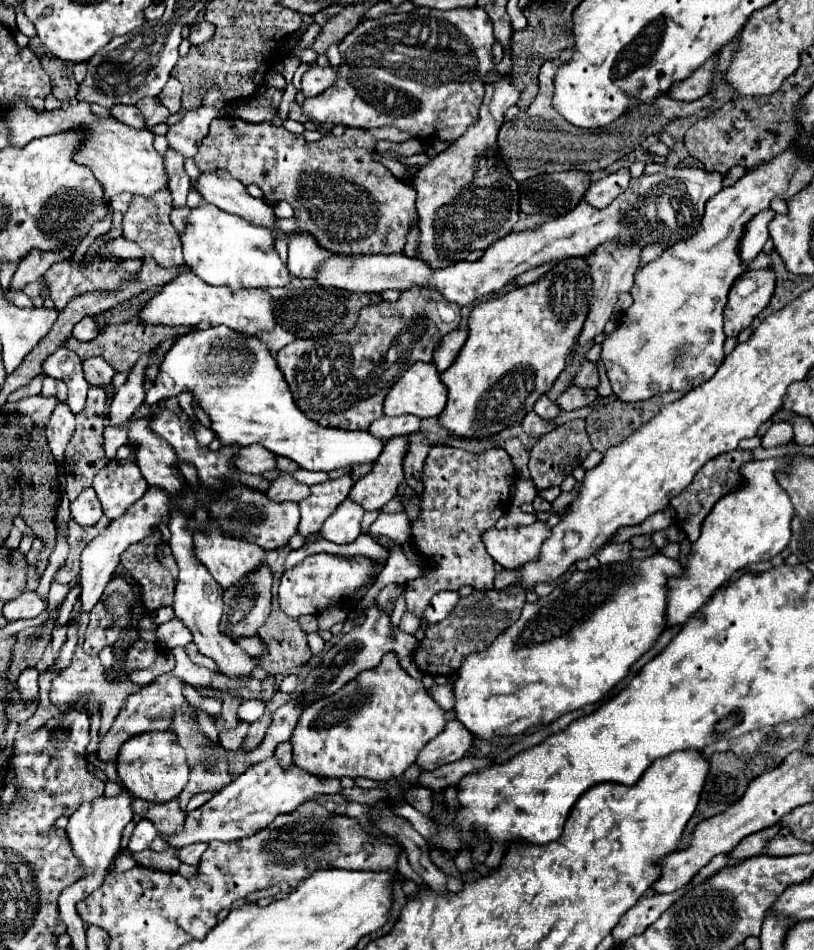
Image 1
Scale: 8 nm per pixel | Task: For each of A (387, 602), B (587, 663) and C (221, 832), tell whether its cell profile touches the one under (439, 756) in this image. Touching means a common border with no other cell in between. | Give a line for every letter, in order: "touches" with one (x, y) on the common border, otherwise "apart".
A: apart
B: touches (464, 726)
C: apart

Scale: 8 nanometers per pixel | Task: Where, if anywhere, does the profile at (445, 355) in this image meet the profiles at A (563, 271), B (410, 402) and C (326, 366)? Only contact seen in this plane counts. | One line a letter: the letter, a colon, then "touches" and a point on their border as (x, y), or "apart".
A: touches (458, 354)
B: touches (435, 366)
C: touches (440, 340)

